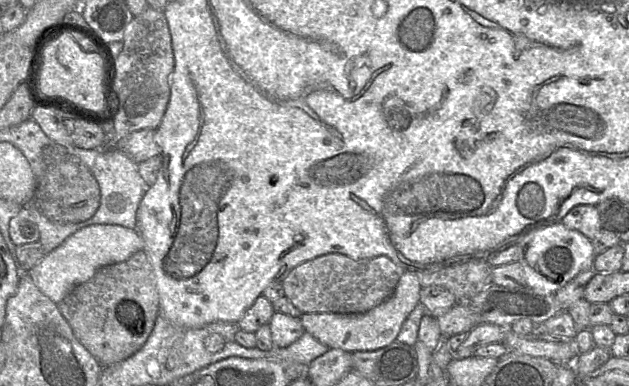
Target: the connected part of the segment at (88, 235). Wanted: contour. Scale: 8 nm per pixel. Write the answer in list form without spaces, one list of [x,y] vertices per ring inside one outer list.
[[[95,224],[67,237],[27,272],[46,296],[59,303],[75,285],[89,280],[100,268],[126,261],[131,255],[142,250],[143,240],[137,230],[116,224]]]

